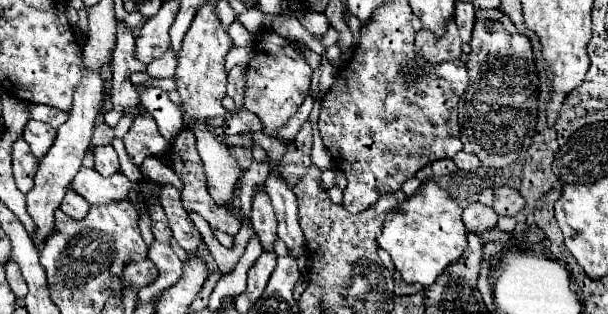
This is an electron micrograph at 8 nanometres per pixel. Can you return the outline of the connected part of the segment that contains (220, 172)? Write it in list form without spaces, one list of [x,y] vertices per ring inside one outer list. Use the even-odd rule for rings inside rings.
[[[189,122],[197,138],[197,150],[205,166],[207,186],[217,204],[225,204],[231,200],[235,184],[241,176],[241,168],[235,158],[227,152],[227,144],[217,142],[209,132],[209,124]]]

